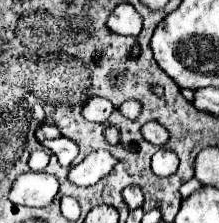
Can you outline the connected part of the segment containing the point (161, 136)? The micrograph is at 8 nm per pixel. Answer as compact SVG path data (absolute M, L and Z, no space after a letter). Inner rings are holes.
M157 122L146 123L142 127L141 132L148 142L156 146L165 145L169 139L169 132Z

